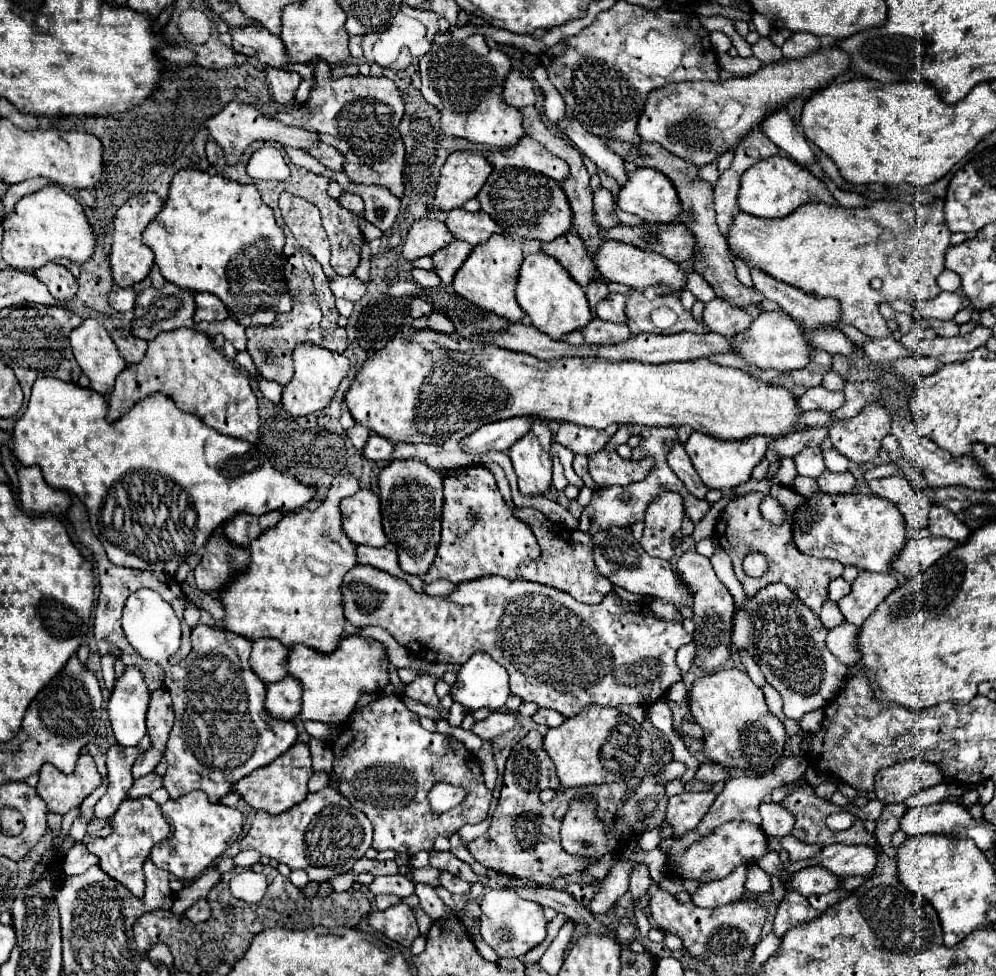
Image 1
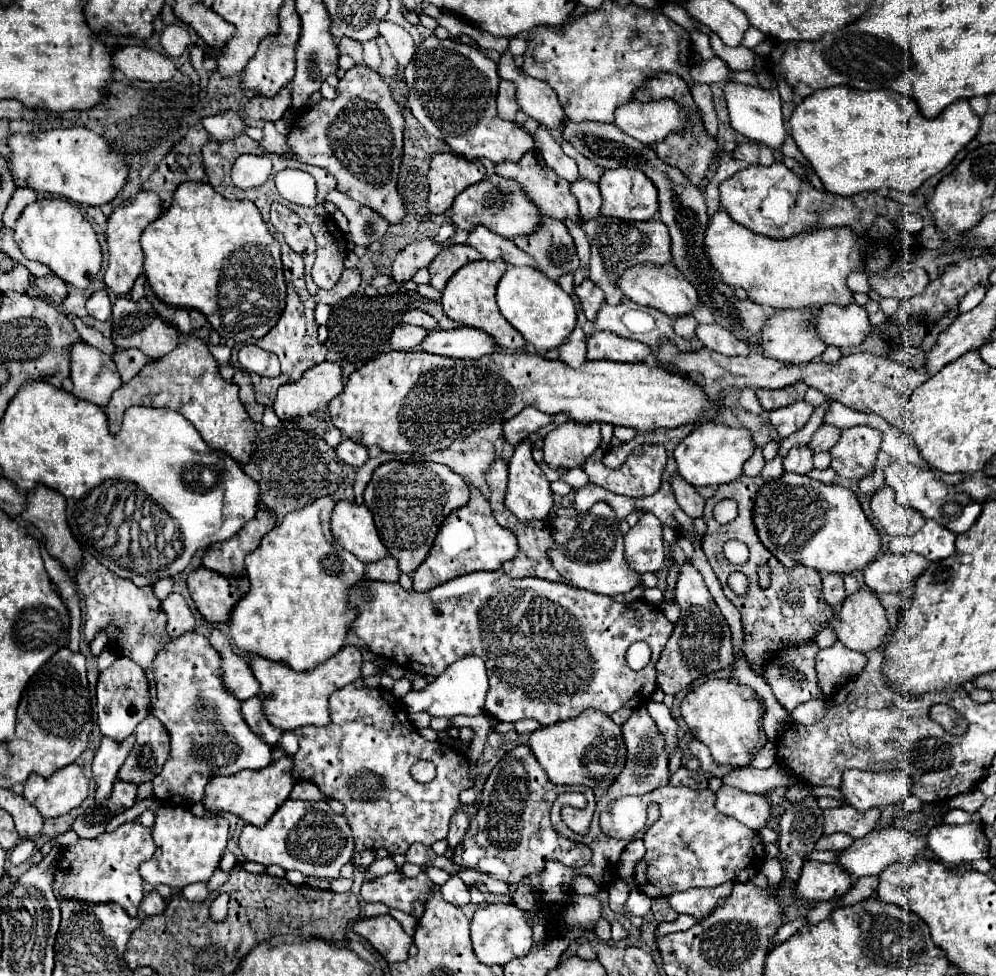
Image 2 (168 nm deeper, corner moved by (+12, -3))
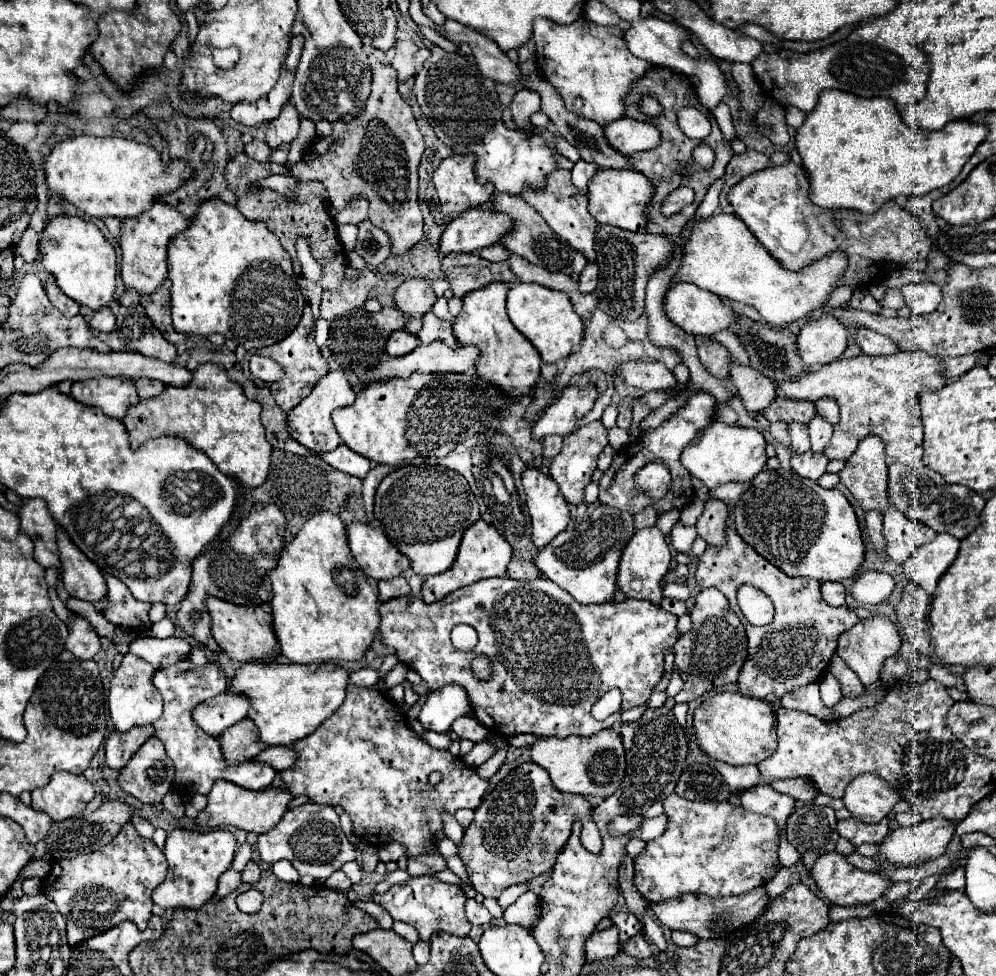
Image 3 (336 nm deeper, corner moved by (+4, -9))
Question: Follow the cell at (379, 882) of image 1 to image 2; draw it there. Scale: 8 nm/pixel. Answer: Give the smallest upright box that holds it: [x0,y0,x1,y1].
[361,872,435,914]

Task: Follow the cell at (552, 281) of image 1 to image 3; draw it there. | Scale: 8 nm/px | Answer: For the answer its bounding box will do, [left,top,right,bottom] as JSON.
[507,282,585,362]

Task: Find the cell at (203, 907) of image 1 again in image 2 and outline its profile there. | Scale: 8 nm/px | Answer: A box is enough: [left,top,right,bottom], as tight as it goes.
[183,882,209,902]

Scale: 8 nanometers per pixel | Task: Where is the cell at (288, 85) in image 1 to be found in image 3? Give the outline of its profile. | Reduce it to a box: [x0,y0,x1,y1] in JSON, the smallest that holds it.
[265,102,299,148]

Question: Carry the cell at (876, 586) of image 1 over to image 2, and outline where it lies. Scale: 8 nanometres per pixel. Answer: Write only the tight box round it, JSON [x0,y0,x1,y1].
[831,588,889,654]

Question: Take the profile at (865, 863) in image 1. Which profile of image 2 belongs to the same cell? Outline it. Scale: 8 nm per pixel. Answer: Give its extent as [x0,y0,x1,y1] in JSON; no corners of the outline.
[839,826,925,878]

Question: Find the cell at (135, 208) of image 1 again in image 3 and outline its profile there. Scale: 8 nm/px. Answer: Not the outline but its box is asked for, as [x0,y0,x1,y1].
[121,200,189,294]

